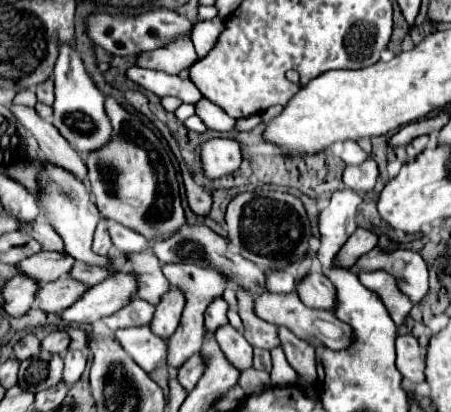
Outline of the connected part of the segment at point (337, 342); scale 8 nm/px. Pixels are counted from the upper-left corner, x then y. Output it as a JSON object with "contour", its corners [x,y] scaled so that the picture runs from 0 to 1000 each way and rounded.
{"contour":[[[583,711],[565,731],[565,760],[596,784],[614,784],[614,789],[632,789],[632,794],[650,799],[650,808],[659,818],[690,833],[694,842],[725,837],[729,847],[769,847],[774,828],[783,828],[783,799],[774,799],[774,789],[765,789],[761,779],[747,779],[747,769],[738,769],[738,760],[729,760],[729,755],[703,755],[703,750],[676,745],[663,731],[659,711],[641,711],[641,716]]]}

